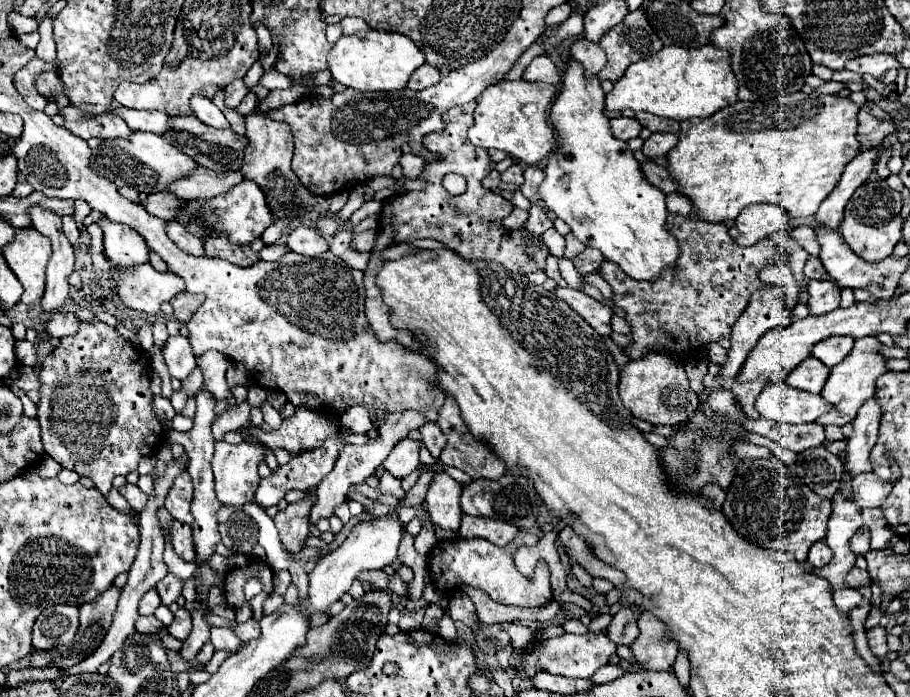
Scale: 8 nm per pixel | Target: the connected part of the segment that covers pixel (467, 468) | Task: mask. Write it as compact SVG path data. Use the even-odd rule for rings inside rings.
M450 394L446 396L446 402L440 410L440 418L438 418L438 424L446 436L446 446L440 454L440 462L446 464L446 466L456 466L460 468L462 472L466 472L468 476L472 476L474 480L476 478L490 478L490 480L498 480L500 476L504 476L506 472L506 464L502 458L498 458L492 450L488 450L488 444L484 444L484 440L478 440L470 430L468 426L464 426L464 420L460 416L460 408L456 406L456 400L450 398Z

